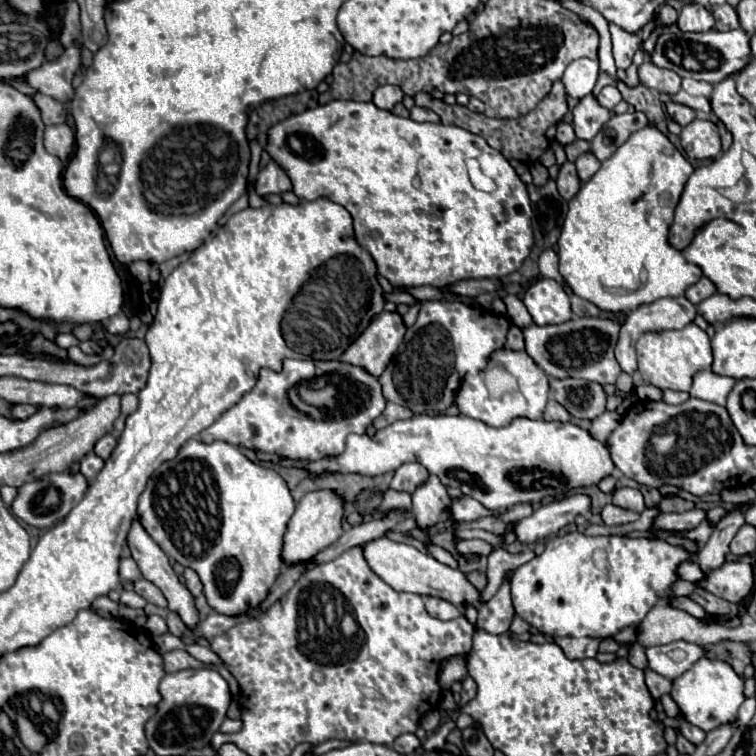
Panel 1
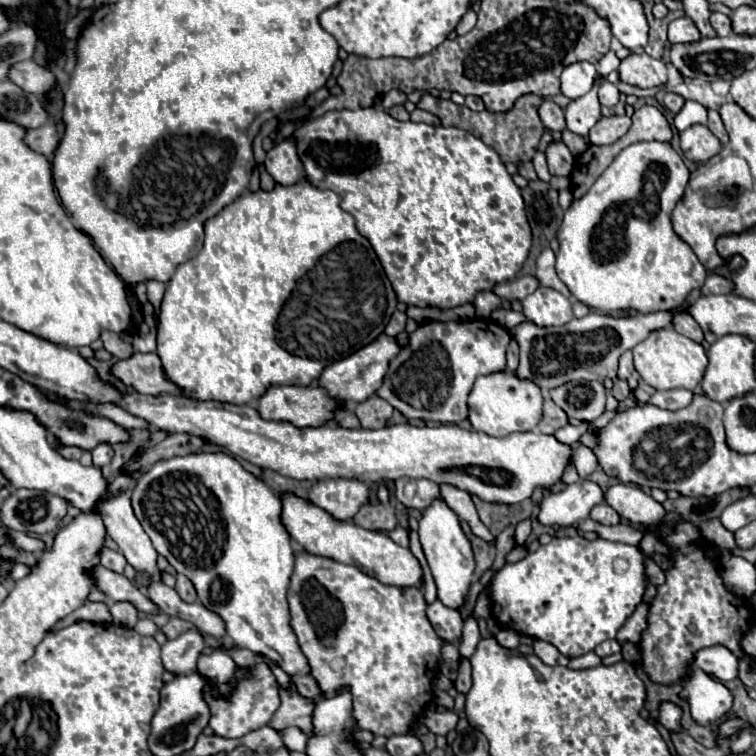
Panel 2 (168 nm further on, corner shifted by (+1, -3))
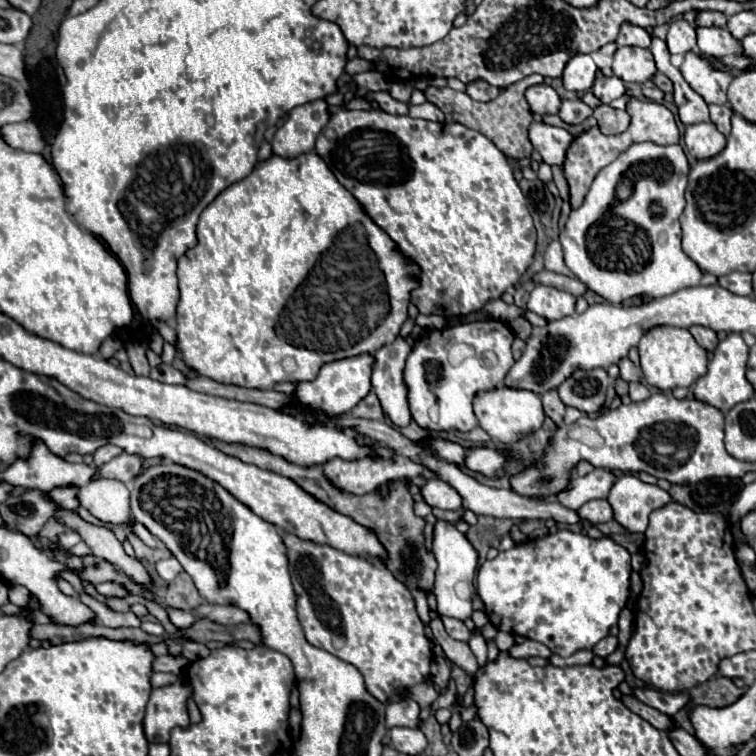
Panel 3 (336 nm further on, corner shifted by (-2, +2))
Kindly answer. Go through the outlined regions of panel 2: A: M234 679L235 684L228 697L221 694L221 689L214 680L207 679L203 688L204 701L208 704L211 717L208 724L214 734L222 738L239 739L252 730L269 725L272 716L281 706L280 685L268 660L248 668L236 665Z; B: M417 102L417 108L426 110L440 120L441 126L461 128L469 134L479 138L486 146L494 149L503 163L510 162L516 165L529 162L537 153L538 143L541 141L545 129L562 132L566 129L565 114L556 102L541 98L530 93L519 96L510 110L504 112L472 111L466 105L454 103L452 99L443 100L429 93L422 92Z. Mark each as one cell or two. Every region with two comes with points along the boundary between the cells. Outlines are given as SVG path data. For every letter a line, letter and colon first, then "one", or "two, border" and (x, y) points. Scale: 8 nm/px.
A: one
B: two, border (543, 99), (538, 105), (537, 113), (541, 124), (545, 128)

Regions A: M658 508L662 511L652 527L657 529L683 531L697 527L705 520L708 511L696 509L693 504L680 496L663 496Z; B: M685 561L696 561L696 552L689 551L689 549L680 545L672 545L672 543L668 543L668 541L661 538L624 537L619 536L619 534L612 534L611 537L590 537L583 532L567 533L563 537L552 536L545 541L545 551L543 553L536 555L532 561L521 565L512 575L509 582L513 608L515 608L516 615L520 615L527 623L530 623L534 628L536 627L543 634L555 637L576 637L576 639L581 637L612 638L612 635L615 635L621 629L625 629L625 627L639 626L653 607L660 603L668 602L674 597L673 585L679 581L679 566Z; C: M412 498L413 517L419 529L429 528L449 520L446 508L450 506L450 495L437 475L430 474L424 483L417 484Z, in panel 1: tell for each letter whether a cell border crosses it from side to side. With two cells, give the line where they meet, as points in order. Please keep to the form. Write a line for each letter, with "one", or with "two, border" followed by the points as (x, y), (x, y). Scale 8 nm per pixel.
A: two, border (692, 507), (682, 512), (662, 512)
B: one
C: one

